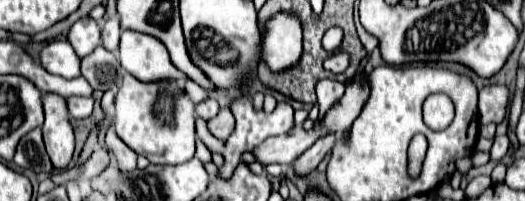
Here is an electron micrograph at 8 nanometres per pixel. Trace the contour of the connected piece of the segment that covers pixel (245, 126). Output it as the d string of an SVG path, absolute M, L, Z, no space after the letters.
M242 94L238 100L234 100L232 112L234 112L234 116L236 116L236 128L234 128L234 132L230 134L230 138L226 140L226 148L224 148L226 164L220 168L222 178L230 178L230 176L232 176L234 168L240 164L242 152L252 150L254 146L258 146L260 142L264 142L264 140L270 138L270 136L282 136L282 134L286 134L288 130L292 130L292 128L296 126L296 124L294 124L294 110L292 110L292 106L290 106L288 102L280 102L272 114L264 114L264 112L254 112L250 94Z

